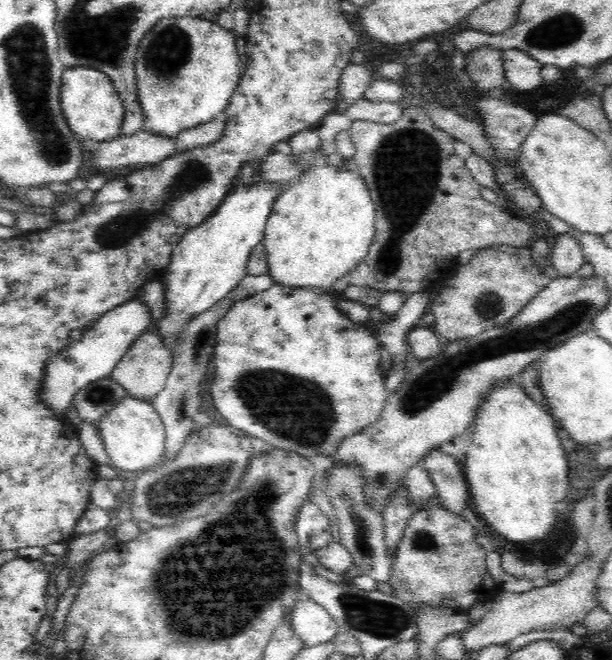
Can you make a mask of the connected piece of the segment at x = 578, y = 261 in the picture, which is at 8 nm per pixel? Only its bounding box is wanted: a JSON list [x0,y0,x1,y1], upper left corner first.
[552,233,585,277]

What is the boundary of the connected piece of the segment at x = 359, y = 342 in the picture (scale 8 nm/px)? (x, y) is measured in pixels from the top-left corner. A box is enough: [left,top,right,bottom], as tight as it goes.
[210,283,389,461]

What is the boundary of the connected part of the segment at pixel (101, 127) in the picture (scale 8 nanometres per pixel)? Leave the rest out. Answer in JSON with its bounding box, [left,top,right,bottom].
[61,66,125,142]

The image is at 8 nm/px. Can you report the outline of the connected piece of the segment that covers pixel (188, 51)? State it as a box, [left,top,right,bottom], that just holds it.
[136,17,240,137]

